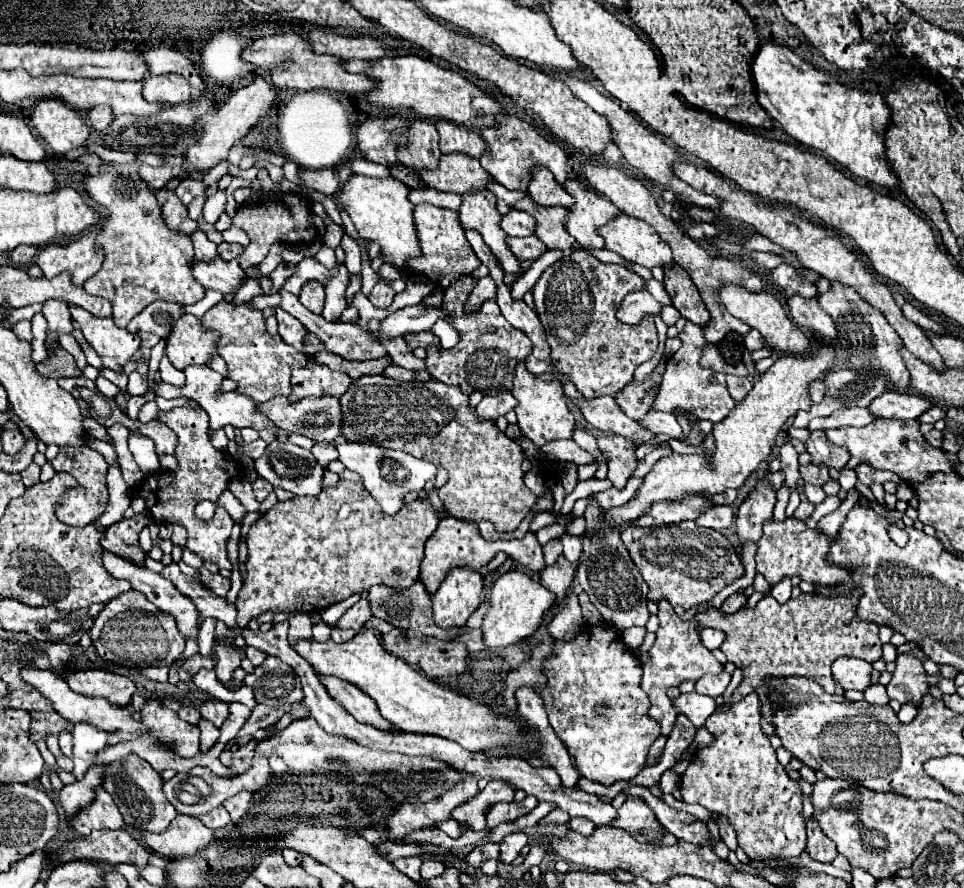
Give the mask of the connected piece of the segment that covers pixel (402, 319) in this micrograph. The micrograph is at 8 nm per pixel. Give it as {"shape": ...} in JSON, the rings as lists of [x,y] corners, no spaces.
{"shape":[[[425,305],[403,307],[403,309],[397,309],[395,313],[387,315],[385,319],[381,319],[379,331],[383,333],[383,337],[399,337],[409,331],[411,333],[429,331],[433,327],[433,323],[437,321],[437,317],[445,319],[445,311],[425,307]]]}

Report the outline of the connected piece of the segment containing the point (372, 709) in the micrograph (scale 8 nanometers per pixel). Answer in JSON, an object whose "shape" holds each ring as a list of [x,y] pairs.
{"shape":[[[323,677],[323,685],[327,693],[335,697],[335,701],[339,701],[359,723],[367,723],[377,729],[393,729],[393,725],[381,717],[375,701],[355,685],[337,677]]]}

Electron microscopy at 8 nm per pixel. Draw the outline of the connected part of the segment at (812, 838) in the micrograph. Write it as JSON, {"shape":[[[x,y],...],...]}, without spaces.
{"shape":[[[809,817],[809,821],[807,821],[807,851],[809,851],[811,859],[823,861],[823,863],[833,861],[837,855],[835,843],[831,843],[831,839],[823,833],[823,829],[819,829],[819,825],[815,825],[813,817]]]}

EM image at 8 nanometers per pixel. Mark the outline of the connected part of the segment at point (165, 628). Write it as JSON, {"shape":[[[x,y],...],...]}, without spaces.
{"shape":[[[133,589],[105,603],[105,609],[93,621],[89,635],[101,659],[135,669],[161,665],[169,667],[185,649],[185,637],[177,631],[175,619],[161,613],[151,601],[147,601],[147,597],[143,597],[143,593]]]}

